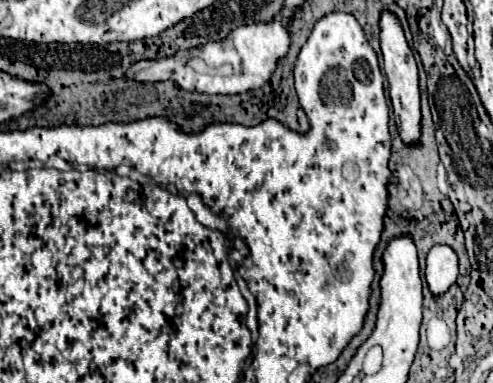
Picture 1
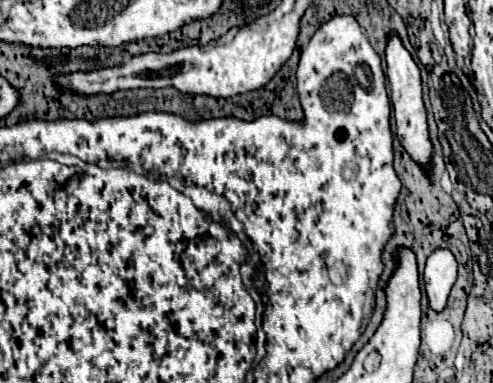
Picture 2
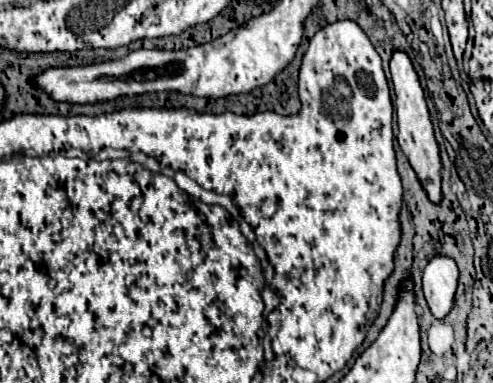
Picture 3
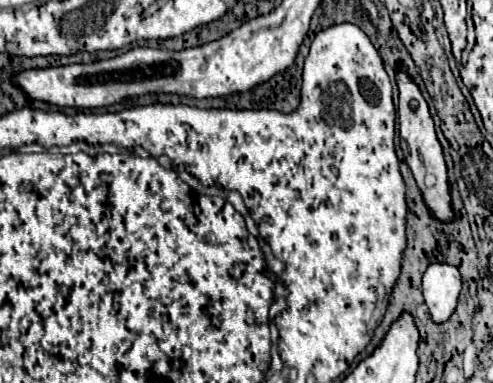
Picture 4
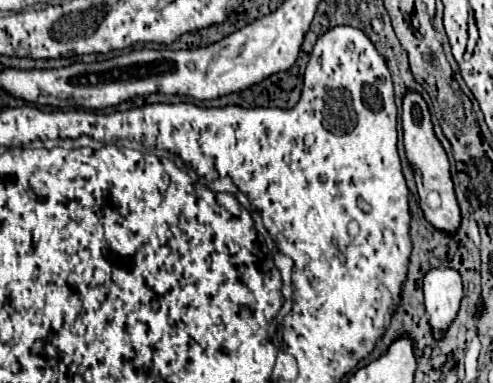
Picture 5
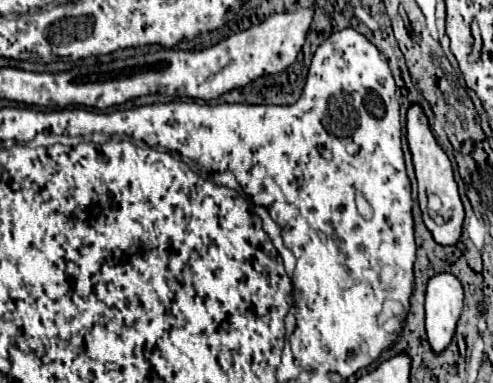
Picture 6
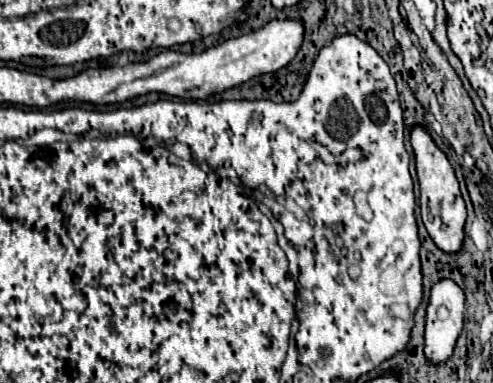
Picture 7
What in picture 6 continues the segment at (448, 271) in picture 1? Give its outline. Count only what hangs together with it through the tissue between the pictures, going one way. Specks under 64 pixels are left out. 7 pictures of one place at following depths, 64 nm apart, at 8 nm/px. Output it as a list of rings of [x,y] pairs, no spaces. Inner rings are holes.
[[[452,272],[434,274],[426,286],[426,334],[432,350],[442,352],[462,312],[462,284]]]

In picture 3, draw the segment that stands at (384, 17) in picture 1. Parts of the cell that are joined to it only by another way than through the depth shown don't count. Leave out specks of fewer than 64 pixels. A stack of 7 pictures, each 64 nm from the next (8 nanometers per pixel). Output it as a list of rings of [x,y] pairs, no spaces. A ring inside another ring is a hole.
[[[402,50],[392,52],[390,72],[392,72],[394,92],[396,92],[394,104],[396,104],[396,118],[398,118],[398,144],[400,144],[402,152],[406,154],[406,158],[410,160],[412,168],[416,170],[424,190],[428,192],[428,198],[432,202],[440,202],[440,198],[442,198],[442,194],[440,194],[440,168],[442,166],[440,166],[438,144],[434,140],[434,130],[432,130],[428,108],[426,108],[424,92],[420,86],[420,78],[418,78],[408,54]]]

